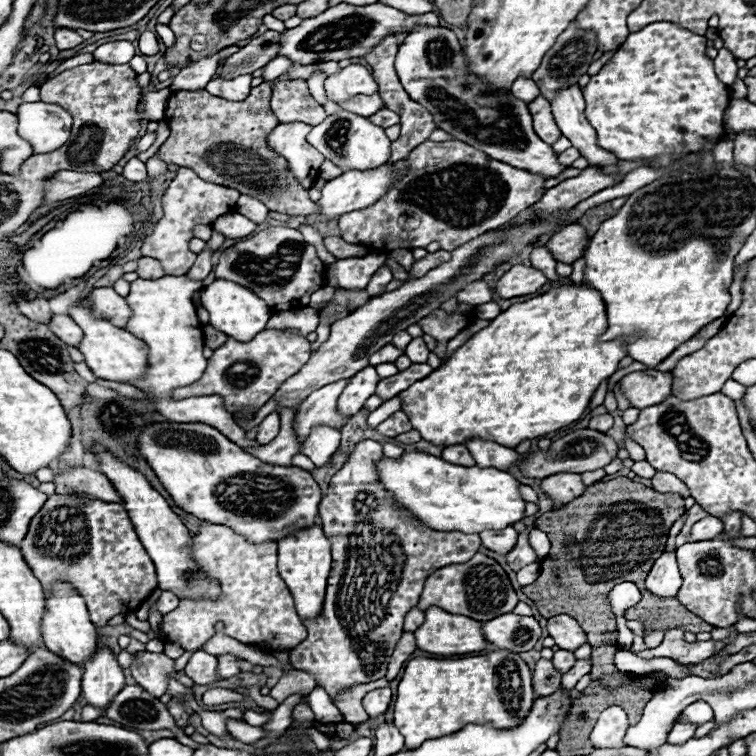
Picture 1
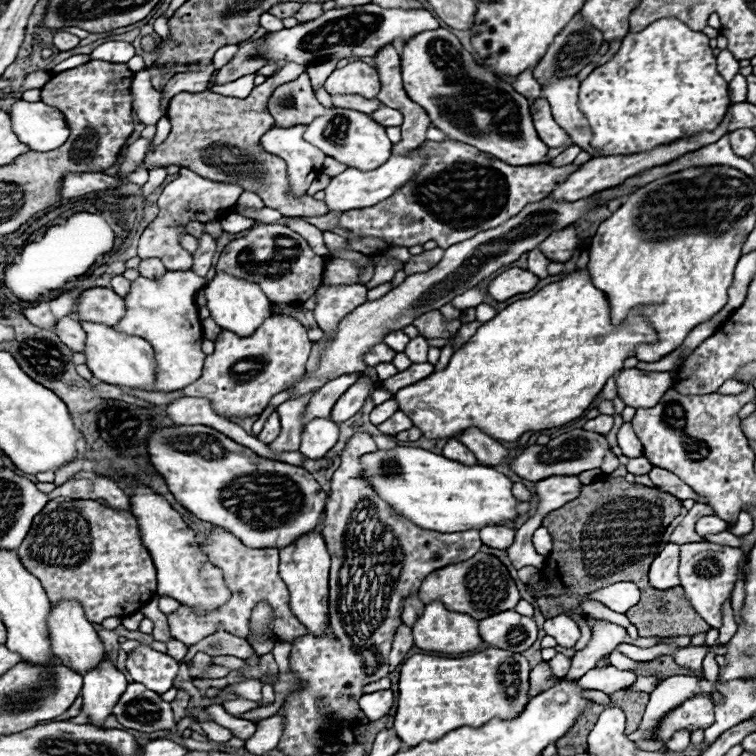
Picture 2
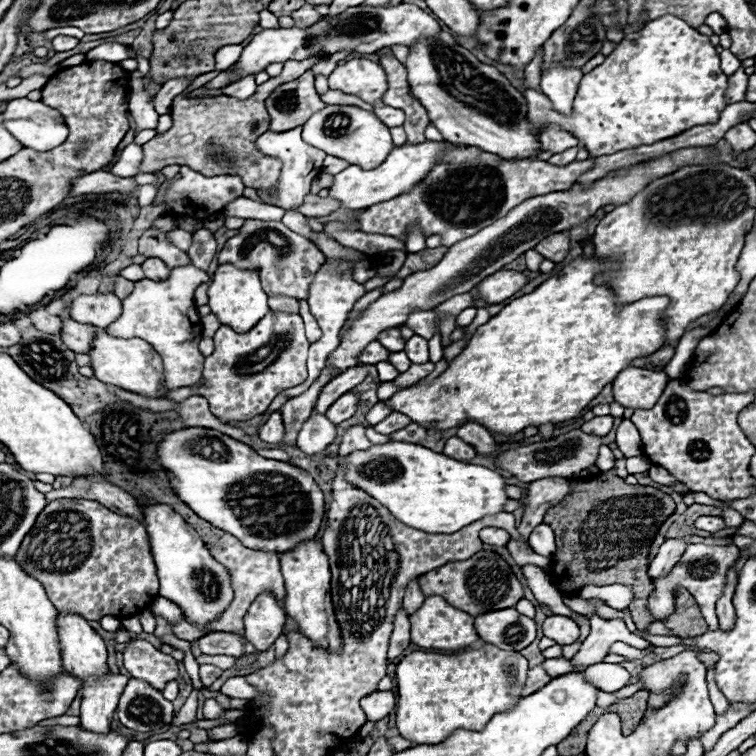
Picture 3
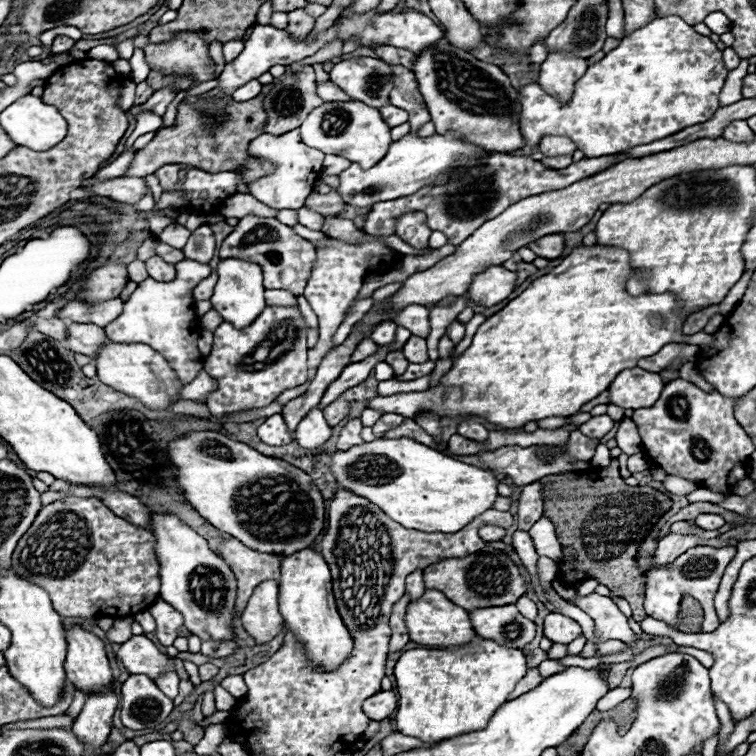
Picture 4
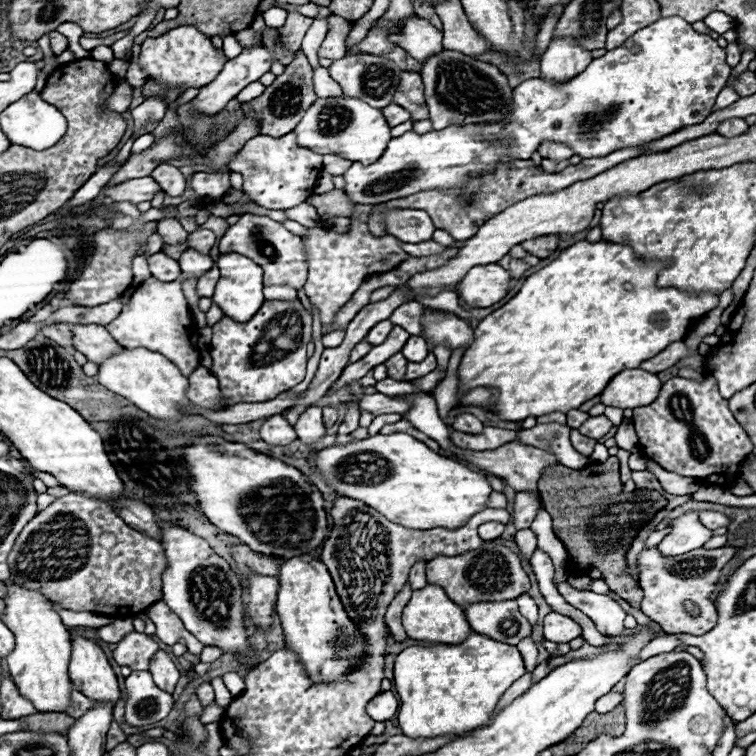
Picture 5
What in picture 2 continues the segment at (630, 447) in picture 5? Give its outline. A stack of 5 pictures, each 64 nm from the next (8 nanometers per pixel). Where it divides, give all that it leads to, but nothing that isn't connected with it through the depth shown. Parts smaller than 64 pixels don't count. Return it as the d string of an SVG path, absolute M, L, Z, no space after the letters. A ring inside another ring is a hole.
M624 422L624 424L620 426L620 430L618 430L618 446L620 446L622 454L628 456L628 458L638 458L638 456L642 456L642 444L640 444L638 436L634 434L630 422Z

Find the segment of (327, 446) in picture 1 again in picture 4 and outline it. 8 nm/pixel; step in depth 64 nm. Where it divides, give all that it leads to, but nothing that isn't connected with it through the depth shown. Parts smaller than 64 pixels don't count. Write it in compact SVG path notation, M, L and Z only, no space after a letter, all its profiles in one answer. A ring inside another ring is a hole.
M312 408L296 428L296 442L302 448L318 448L332 436L332 428L326 424L322 410Z

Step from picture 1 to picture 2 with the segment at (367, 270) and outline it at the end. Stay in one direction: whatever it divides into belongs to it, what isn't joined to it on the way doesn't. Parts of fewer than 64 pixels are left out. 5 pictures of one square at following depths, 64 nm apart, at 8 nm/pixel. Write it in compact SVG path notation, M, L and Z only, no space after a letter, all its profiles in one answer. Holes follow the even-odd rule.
M340 258L328 260L324 274L326 274L328 284L348 284L348 282L354 284L354 282L358 282L358 266L348 260L340 260Z

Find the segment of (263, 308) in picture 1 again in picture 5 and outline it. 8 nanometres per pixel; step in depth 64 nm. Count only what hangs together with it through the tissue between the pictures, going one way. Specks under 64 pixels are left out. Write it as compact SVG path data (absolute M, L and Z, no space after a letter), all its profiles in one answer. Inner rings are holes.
M230 252L230 254L222 254L218 258L218 268L220 268L220 280L216 284L216 292L212 296L212 300L222 308L224 316L230 316L232 320L238 322L246 322L250 320L250 316L254 316L254 312L262 306L262 268L252 262L250 258Z

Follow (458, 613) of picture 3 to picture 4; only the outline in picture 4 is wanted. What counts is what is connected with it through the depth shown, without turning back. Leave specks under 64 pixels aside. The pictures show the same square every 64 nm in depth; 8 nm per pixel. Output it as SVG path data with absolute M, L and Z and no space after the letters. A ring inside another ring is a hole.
M424 590L424 594L408 604L406 610L406 628L410 634L410 640L424 644L424 646L462 646L470 642L476 632L470 624L470 616L464 608L452 604L440 590Z

